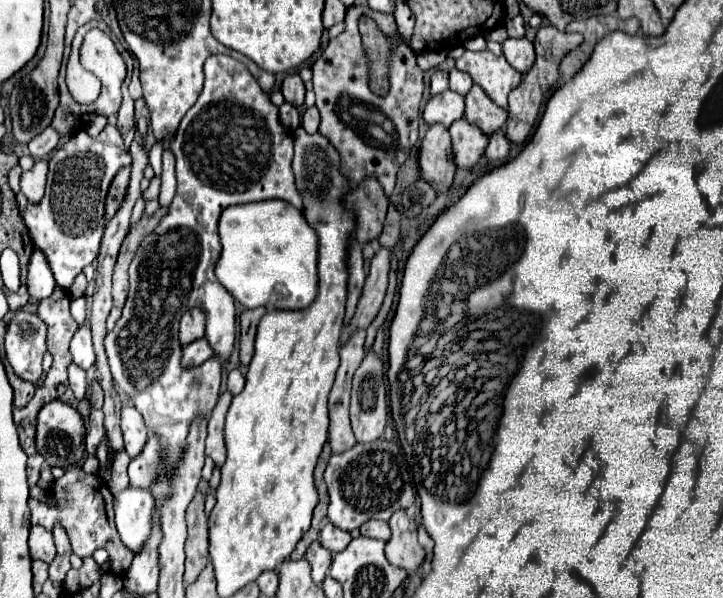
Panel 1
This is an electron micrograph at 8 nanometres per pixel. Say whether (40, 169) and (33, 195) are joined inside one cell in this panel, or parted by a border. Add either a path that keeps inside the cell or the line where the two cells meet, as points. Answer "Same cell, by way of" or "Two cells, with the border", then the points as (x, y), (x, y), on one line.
Same cell, by way of (35, 182)

